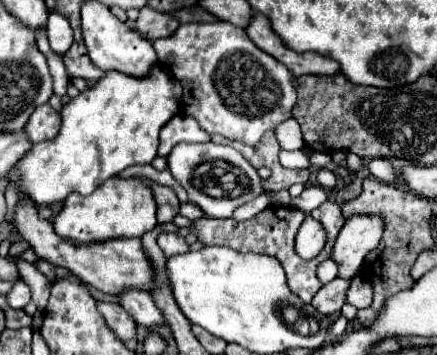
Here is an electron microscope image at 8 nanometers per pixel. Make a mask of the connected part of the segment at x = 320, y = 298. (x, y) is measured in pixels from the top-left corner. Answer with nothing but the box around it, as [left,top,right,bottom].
[312,277,348,315]

